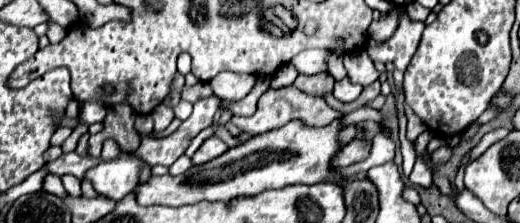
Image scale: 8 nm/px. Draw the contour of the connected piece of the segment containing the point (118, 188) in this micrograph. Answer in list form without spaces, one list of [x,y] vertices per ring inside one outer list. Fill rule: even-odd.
[[[121,152],[117,160],[103,162],[95,168],[91,168],[85,178],[93,182],[93,188],[97,194],[111,198],[111,200],[123,200],[129,192],[135,190],[137,180],[139,180],[139,170],[145,164],[139,162],[133,154]]]

